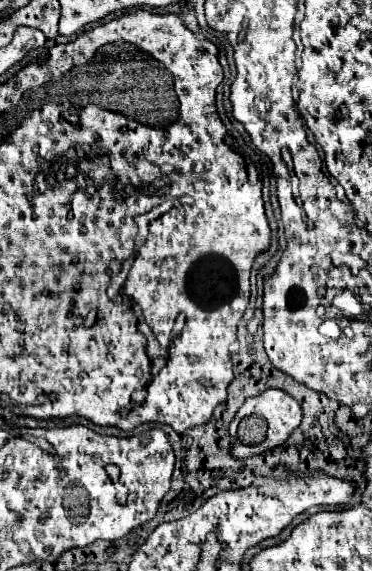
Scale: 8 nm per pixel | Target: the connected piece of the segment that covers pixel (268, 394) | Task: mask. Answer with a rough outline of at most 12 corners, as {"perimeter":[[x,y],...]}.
{"perimeter":[[282,389],[248,397],[228,427],[234,459],[264,457],[300,425]]}

